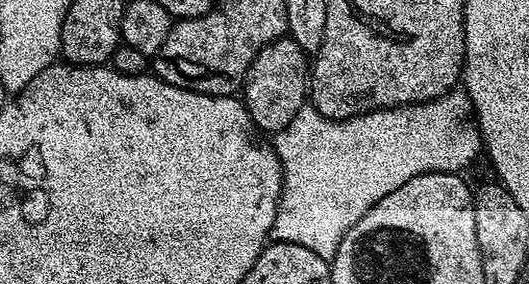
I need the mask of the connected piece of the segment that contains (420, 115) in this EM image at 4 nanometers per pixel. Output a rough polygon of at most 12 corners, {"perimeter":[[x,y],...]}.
{"perimeter":[[465,90],[273,136],[272,232],[330,261],[400,185],[465,172]]}

